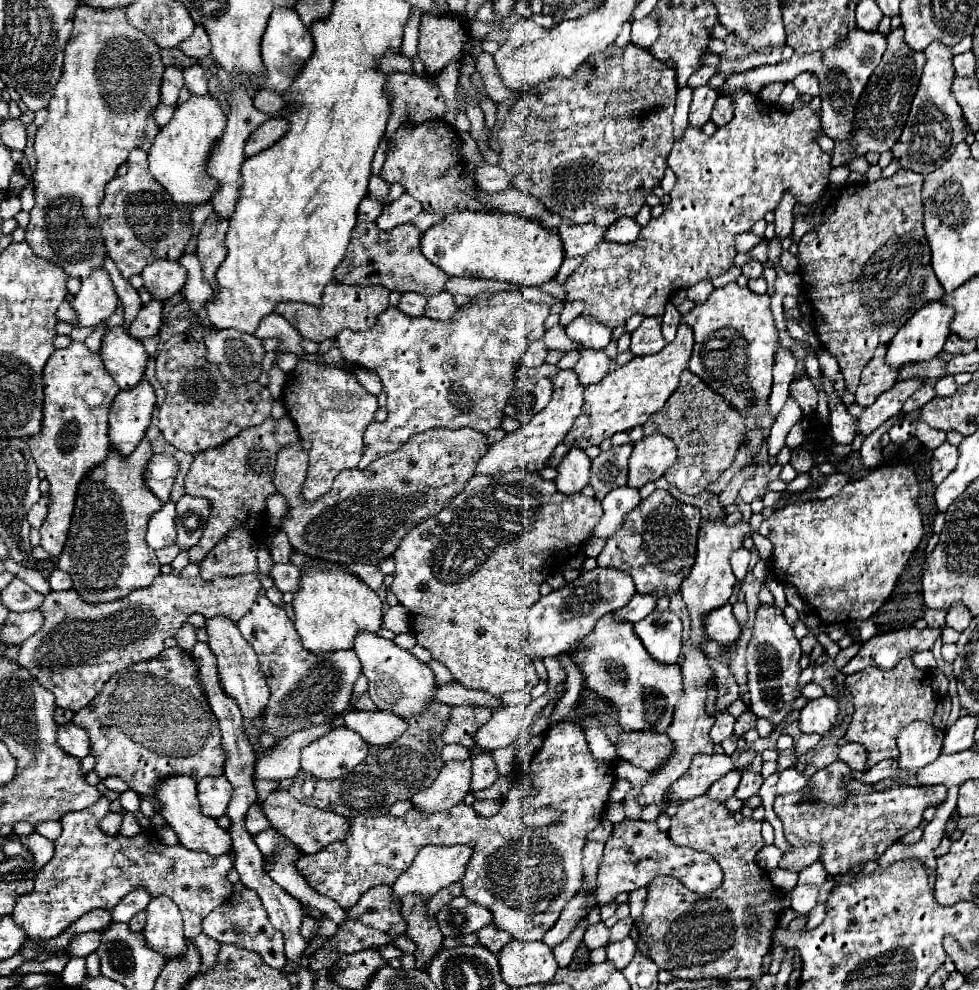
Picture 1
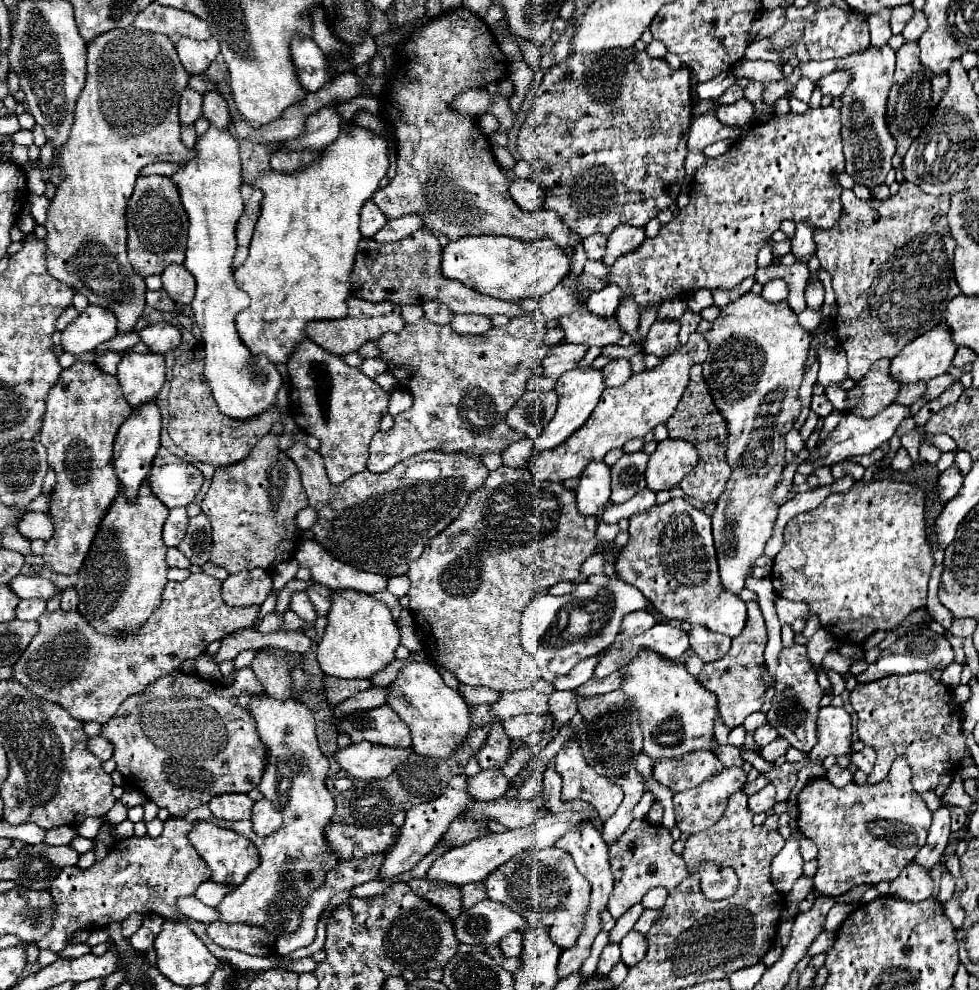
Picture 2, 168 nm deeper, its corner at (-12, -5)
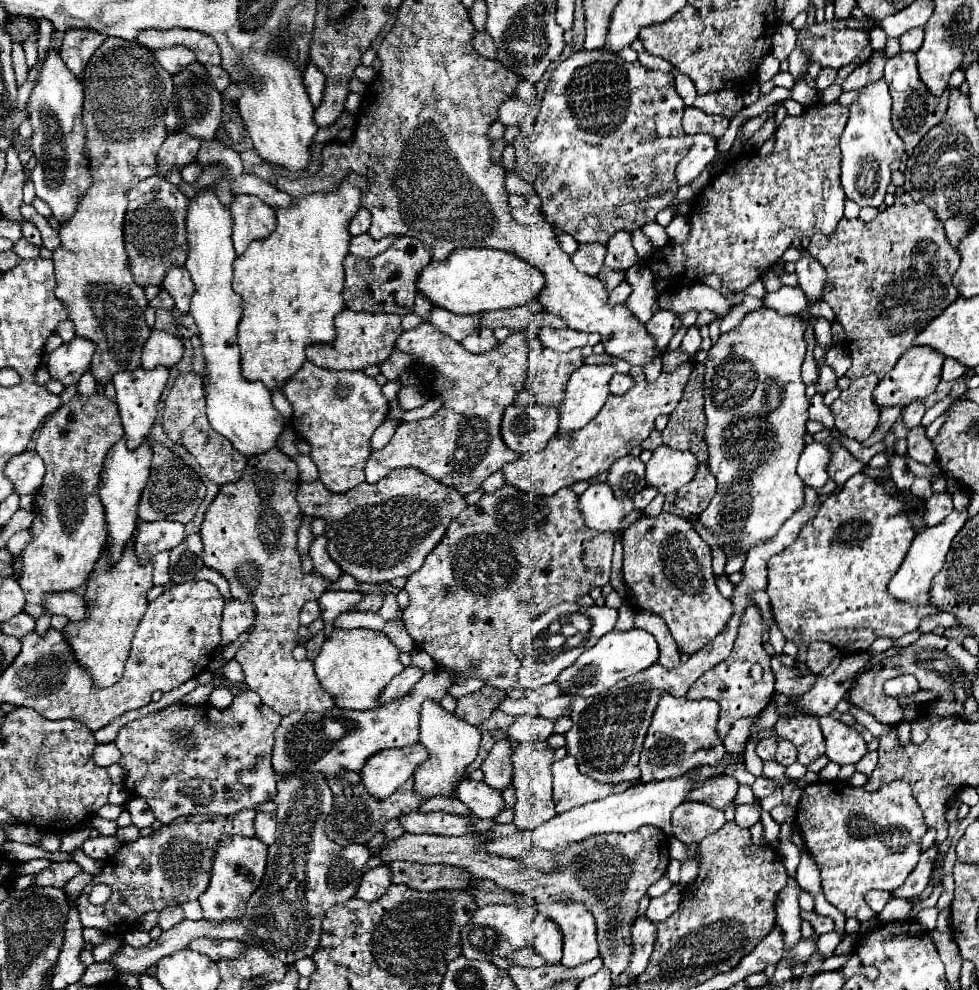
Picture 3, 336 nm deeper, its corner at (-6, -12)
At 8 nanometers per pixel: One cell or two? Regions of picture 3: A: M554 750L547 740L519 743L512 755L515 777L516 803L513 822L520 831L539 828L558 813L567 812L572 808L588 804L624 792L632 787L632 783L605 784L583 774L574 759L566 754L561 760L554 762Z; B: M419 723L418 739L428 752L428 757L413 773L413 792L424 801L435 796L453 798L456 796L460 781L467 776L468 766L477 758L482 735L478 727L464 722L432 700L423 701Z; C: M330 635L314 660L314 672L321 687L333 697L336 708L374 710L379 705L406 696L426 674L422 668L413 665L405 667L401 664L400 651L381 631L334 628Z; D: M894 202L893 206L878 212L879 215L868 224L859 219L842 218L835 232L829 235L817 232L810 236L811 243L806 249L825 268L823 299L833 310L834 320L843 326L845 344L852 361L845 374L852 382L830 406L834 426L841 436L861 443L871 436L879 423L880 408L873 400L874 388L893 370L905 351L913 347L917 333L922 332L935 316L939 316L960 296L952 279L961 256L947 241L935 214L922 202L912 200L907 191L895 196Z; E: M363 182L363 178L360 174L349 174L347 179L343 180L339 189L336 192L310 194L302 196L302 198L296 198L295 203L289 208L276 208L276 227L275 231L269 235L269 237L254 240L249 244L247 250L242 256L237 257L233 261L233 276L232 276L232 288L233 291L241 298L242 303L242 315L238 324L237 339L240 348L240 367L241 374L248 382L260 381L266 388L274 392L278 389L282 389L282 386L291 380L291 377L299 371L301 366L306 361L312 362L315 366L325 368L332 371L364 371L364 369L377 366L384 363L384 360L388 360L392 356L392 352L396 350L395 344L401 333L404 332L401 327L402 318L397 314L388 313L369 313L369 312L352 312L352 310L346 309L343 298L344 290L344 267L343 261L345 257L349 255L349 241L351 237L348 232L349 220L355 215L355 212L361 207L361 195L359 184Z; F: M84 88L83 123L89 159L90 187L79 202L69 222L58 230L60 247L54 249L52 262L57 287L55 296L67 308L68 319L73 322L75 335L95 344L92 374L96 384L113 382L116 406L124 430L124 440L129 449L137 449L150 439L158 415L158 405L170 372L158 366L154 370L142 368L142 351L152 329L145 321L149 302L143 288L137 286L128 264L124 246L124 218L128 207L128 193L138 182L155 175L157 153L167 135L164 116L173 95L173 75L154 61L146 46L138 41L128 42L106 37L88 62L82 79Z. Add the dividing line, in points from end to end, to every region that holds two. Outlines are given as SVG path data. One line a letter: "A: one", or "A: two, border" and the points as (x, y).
A: two, border (554, 762), (551, 765), (551, 796), (554, 808), (558, 812)
B: one
C: two, border (406, 667), (382, 689), (379, 697), (380, 704)
D: two, border (852, 381), (869, 374), (873, 374), (879, 381)
E: two, border (345, 309), (333, 319), (335, 334), (332, 341), (313, 343), (305, 351), (306, 360)
F: two, border (141, 368), (118, 371), (111, 378), (112, 380)

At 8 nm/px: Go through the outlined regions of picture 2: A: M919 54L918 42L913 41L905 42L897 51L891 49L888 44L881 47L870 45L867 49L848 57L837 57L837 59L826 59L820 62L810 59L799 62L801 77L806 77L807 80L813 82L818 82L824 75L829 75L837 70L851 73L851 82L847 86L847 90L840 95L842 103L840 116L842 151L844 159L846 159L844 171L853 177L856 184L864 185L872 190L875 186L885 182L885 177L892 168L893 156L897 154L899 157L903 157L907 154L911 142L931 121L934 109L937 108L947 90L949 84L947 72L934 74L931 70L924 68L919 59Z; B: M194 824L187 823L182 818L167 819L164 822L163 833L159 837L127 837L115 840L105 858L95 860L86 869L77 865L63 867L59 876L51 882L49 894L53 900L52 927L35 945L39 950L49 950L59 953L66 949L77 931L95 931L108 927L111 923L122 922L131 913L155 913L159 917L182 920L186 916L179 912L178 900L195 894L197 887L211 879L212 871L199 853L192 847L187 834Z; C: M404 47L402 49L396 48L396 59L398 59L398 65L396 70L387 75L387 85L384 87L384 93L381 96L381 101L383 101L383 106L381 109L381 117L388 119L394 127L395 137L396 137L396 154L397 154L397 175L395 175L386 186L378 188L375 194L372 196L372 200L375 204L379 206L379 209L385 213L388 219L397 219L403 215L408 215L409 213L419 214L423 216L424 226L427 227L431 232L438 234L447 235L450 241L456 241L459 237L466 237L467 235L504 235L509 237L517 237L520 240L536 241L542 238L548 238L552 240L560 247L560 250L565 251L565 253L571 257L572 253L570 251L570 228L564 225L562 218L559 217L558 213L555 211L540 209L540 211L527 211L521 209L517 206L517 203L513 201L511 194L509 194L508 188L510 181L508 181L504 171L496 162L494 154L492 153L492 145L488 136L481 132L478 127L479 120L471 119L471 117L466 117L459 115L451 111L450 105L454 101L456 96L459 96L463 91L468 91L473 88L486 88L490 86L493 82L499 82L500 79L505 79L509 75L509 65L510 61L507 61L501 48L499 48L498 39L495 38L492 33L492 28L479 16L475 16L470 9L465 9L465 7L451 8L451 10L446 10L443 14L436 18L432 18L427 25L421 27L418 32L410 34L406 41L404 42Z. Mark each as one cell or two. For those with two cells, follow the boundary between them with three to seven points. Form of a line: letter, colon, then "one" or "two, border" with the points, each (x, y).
A: two, border (896, 51), (894, 77), (885, 106), (886, 126), (894, 140), (896, 153)
B: one
C: one

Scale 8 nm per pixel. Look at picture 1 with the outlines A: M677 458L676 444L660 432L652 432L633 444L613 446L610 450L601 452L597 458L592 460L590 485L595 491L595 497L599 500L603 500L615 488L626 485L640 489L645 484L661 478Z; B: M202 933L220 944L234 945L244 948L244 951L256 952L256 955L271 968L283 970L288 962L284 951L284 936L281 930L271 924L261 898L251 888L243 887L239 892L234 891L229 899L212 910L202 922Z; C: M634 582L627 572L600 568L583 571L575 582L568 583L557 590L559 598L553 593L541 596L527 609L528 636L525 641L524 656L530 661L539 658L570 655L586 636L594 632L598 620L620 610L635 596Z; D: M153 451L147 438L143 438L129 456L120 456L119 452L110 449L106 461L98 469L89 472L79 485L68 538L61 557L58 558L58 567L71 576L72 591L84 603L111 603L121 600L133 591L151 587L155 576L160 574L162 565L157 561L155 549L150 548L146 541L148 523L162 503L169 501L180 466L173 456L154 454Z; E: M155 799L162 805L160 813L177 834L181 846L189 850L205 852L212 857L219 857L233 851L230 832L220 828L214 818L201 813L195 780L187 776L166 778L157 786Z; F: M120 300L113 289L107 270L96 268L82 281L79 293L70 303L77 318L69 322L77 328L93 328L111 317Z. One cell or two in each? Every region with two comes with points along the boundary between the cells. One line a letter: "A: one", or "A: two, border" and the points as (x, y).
A: two, border (633, 444), (627, 463), (627, 484)
B: one
C: one
D: two, border (153, 454), (144, 466), (142, 477), (148, 489), (161, 503)
E: one
F: one

